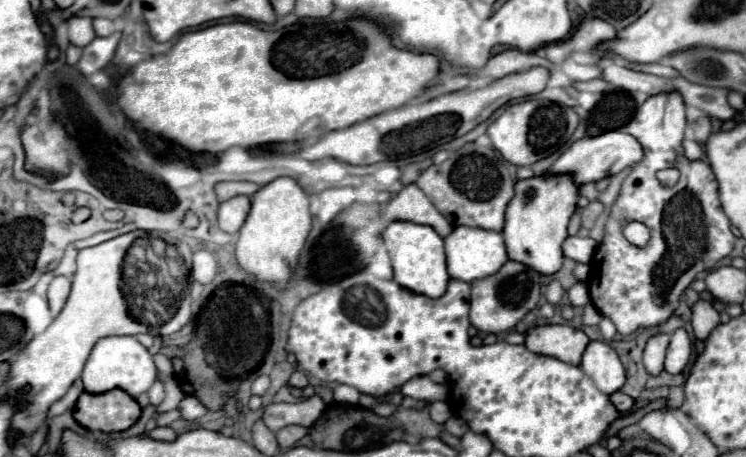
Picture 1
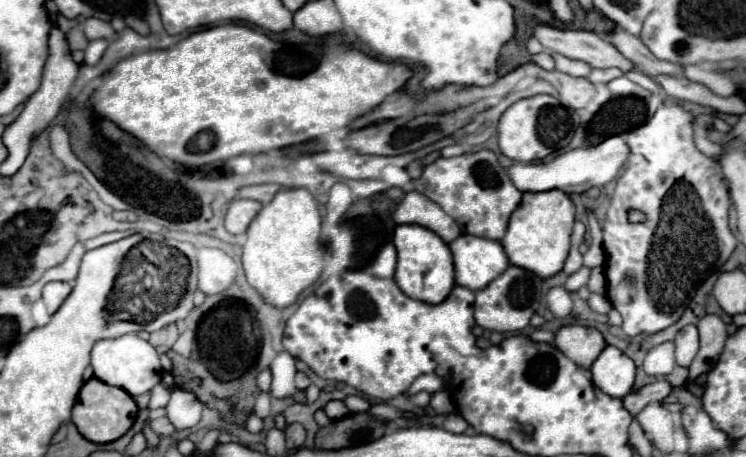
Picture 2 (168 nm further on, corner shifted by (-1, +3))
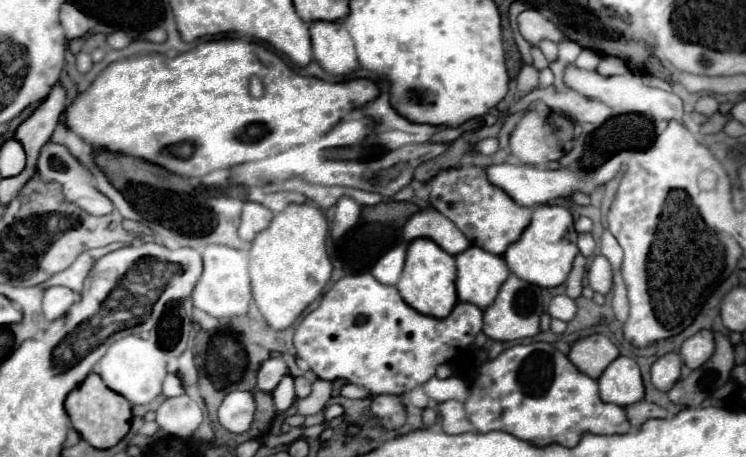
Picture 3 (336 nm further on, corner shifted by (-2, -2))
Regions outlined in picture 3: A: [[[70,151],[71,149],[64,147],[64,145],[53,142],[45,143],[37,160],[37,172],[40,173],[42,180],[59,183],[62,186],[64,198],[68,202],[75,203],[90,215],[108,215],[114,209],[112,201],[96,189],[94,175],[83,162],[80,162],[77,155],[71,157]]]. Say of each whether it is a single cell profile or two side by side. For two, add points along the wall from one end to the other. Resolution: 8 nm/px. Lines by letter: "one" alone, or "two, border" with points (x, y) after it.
A: one

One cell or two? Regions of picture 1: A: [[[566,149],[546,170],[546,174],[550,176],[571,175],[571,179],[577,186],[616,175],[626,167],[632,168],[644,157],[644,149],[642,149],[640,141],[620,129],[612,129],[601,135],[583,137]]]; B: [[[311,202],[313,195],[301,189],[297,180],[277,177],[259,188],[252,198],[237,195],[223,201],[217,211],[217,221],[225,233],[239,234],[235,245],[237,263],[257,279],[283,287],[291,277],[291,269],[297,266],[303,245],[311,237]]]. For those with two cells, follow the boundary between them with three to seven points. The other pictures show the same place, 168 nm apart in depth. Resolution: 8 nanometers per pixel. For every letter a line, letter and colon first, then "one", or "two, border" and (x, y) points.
A: one
B: two, border (251, 198), (250, 207), (238, 232)

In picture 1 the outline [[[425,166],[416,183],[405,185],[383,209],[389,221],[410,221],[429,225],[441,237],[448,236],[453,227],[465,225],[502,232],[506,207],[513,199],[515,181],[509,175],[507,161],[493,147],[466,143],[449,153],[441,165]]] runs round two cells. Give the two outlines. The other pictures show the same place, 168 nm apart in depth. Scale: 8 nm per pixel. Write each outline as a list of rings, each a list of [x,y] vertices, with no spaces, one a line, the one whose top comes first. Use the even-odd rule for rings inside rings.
[[[466,143],[457,151],[449,153],[441,165],[425,166],[416,180],[433,205],[453,226],[465,225],[502,232],[506,207],[513,199],[515,181],[509,175],[507,161],[493,147],[479,143]]]
[[[416,183],[405,185],[383,209],[383,215],[389,221],[410,221],[421,225],[429,225],[441,237],[452,232],[453,224],[448,221],[433,205],[425,193],[418,189]]]

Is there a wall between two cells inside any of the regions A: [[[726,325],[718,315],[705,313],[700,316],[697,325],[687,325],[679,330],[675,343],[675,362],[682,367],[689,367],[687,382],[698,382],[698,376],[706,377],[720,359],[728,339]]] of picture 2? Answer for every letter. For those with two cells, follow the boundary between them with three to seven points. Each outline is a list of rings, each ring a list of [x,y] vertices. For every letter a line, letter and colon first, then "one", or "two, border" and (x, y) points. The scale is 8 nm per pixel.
A: two, border (697, 325), (699, 345), (690, 366)

